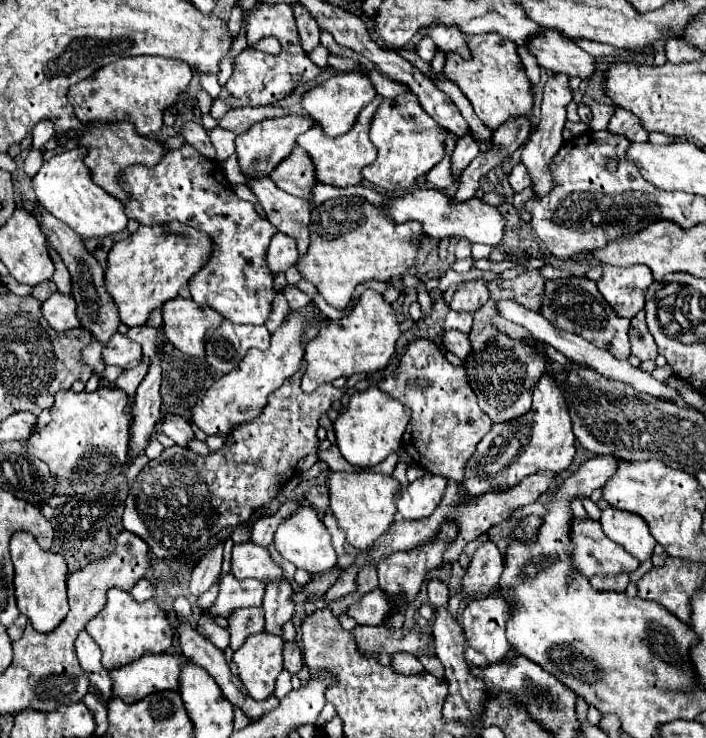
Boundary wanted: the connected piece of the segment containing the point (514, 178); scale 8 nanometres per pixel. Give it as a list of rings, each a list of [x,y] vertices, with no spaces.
[[[521,162],[513,166],[513,170],[509,174],[509,184],[511,184],[513,192],[521,192],[521,190],[525,190],[525,188],[531,186],[529,184],[529,172],[525,172],[525,168],[523,168]]]

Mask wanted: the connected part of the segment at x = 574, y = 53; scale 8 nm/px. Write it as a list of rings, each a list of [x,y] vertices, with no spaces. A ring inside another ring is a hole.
[[[545,30],[545,36],[537,36],[537,40],[533,40],[533,44],[527,44],[527,48],[533,52],[539,66],[547,68],[553,74],[587,80],[595,72],[595,58],[557,30]]]

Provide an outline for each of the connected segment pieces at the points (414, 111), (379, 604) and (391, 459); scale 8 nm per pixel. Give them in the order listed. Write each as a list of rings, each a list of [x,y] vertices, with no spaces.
[[[413,92],[395,98],[385,98],[377,108],[371,124],[371,142],[377,146],[379,156],[373,164],[363,168],[363,178],[385,190],[407,190],[421,174],[427,174],[445,156],[445,142],[449,132],[441,128],[419,104]]]
[[[367,592],[357,604],[347,608],[347,616],[351,616],[357,624],[379,626],[385,620],[385,612],[389,612],[389,600],[381,596],[381,592]]]
[[[392,453],[383,462],[377,464],[374,467],[368,468],[368,470],[386,475],[392,475],[398,461],[398,455],[396,453]]]

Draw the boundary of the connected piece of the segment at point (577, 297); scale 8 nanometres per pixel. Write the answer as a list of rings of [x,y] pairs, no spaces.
[[[569,278],[569,280],[549,280],[545,284],[545,296],[543,296],[543,308],[541,314],[559,330],[573,332],[577,336],[583,336],[597,348],[609,350],[619,360],[627,360],[631,356],[629,346],[629,320],[617,316],[617,312],[607,304],[607,300],[597,290],[597,284],[587,278]]]

